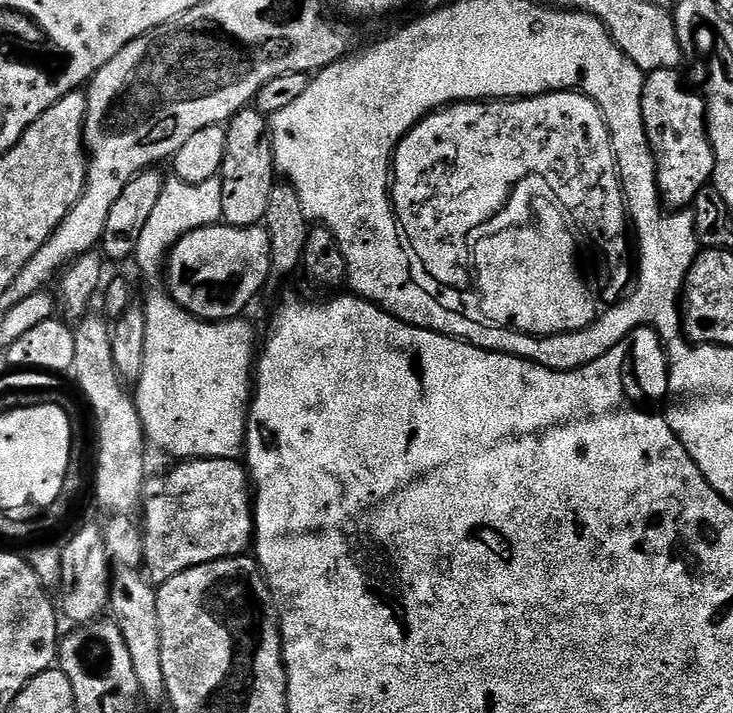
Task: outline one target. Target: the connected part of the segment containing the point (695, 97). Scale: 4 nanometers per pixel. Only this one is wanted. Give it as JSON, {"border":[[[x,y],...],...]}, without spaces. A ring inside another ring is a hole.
{"border":[[[675,68],[649,72],[642,90],[644,129],[656,158],[656,189],[668,210],[687,209],[698,190],[709,187],[714,174],[714,150],[708,140],[705,97],[684,88],[680,74]]]}

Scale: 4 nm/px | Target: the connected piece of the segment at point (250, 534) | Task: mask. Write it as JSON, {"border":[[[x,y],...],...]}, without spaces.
{"border":[[[239,459],[185,460],[175,466],[165,476],[144,481],[144,562],[147,575],[157,585],[182,570],[245,555],[253,547],[256,531],[254,488]]]}

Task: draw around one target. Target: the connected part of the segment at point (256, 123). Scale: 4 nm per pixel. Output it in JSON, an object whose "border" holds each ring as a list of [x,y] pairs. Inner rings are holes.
{"border":[[[249,106],[228,121],[226,131],[226,154],[219,175],[222,220],[235,228],[255,228],[263,225],[274,183],[270,120],[256,111],[255,107]]]}

